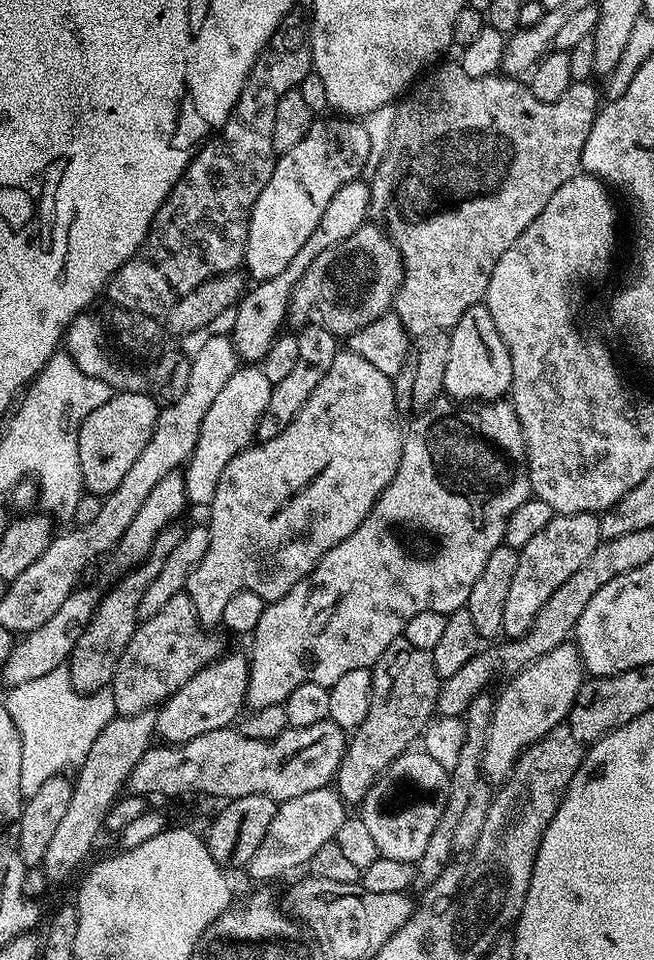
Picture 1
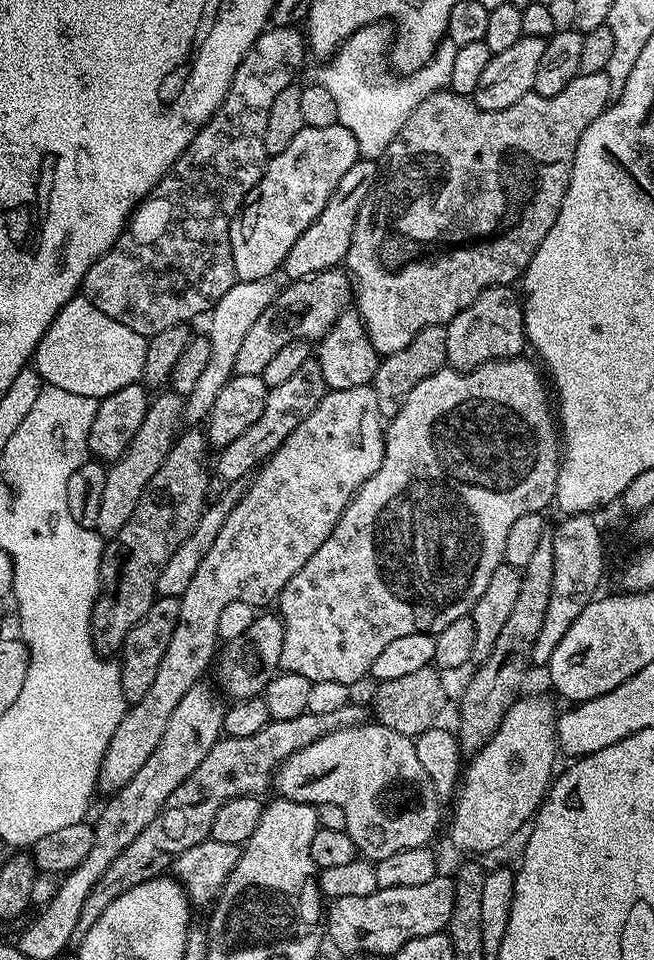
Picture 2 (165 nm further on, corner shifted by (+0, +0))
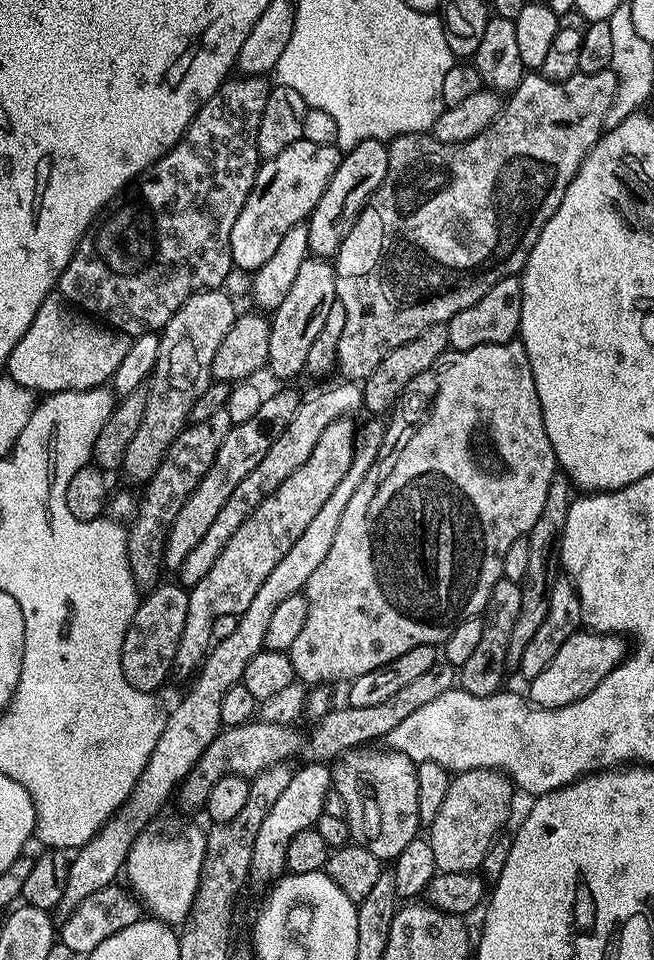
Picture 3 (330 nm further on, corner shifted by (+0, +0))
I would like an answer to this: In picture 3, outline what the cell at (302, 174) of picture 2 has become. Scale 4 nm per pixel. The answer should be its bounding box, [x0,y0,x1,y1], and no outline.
[230,139,341,274]

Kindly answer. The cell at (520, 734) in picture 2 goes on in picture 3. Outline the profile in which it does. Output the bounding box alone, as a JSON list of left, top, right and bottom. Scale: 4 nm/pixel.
[426,768,514,872]

